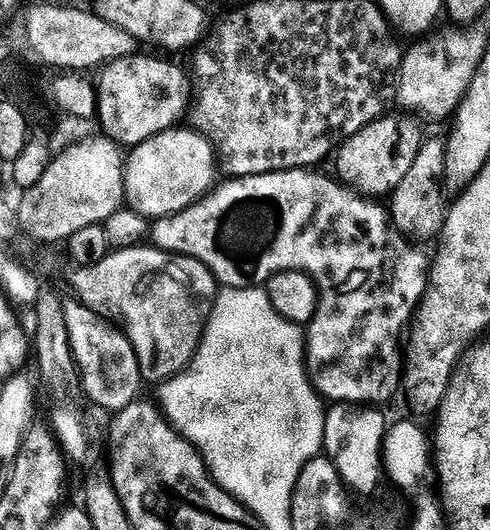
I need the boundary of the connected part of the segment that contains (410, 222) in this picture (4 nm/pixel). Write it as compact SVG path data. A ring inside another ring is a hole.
M429 139L416 148L417 156L411 171L392 193L393 211L391 207L391 221L401 235L410 239L410 244L417 245L423 239L434 235L435 227L444 228L447 222L447 206L445 207L446 192L443 190L442 179L444 177L445 147L446 140Z

